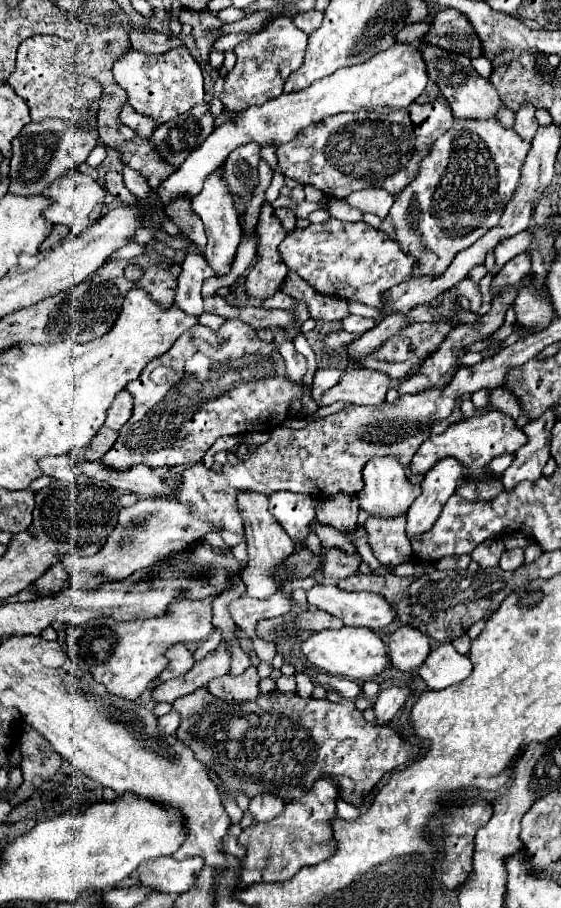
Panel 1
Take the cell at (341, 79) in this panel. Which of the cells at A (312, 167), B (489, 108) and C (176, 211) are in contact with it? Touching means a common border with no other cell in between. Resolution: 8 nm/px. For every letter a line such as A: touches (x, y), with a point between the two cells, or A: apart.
A: touches (340, 113)
B: touches (424, 62)
C: touches (177, 200)

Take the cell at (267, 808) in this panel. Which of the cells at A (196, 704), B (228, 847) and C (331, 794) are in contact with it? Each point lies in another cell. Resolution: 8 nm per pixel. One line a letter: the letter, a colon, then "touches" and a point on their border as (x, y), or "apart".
A: touches (270, 794)
B: apart
C: touches (273, 818)

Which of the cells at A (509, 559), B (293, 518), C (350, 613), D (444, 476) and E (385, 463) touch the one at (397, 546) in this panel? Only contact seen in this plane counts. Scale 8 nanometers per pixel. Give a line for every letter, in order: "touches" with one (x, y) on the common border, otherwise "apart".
A: apart
B: apart
C: apart
D: touches (405, 528)
E: touches (387, 517)

